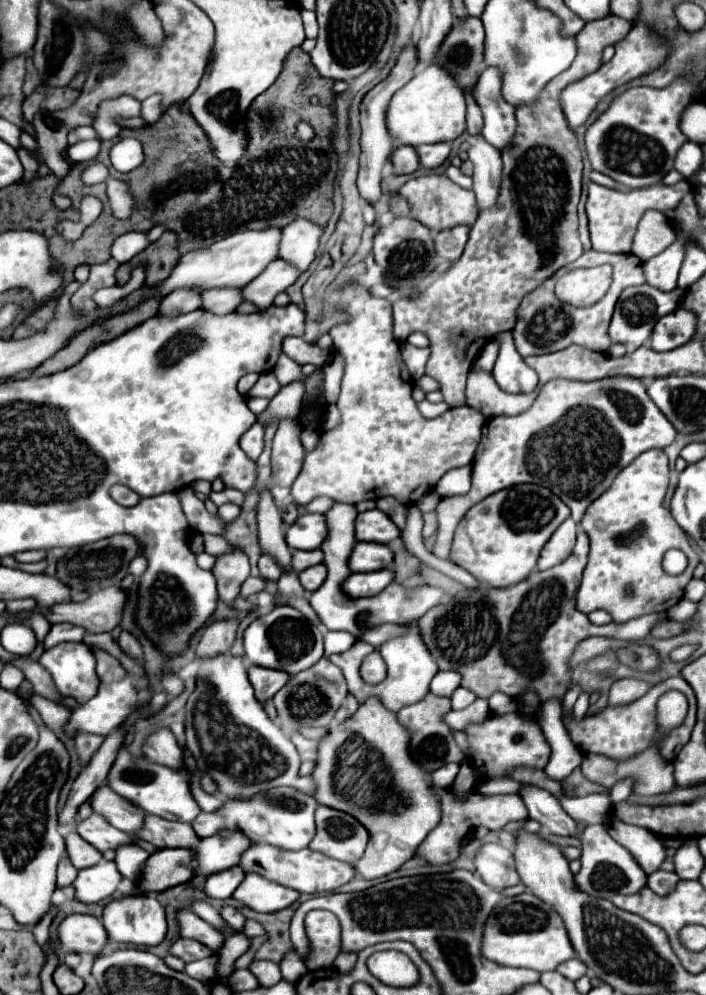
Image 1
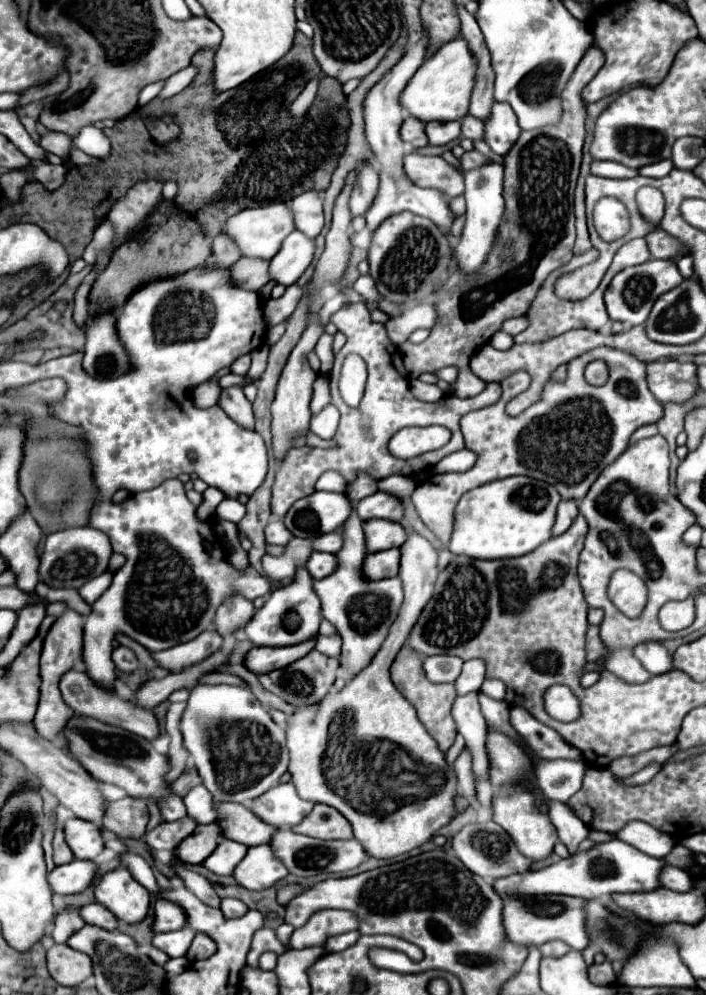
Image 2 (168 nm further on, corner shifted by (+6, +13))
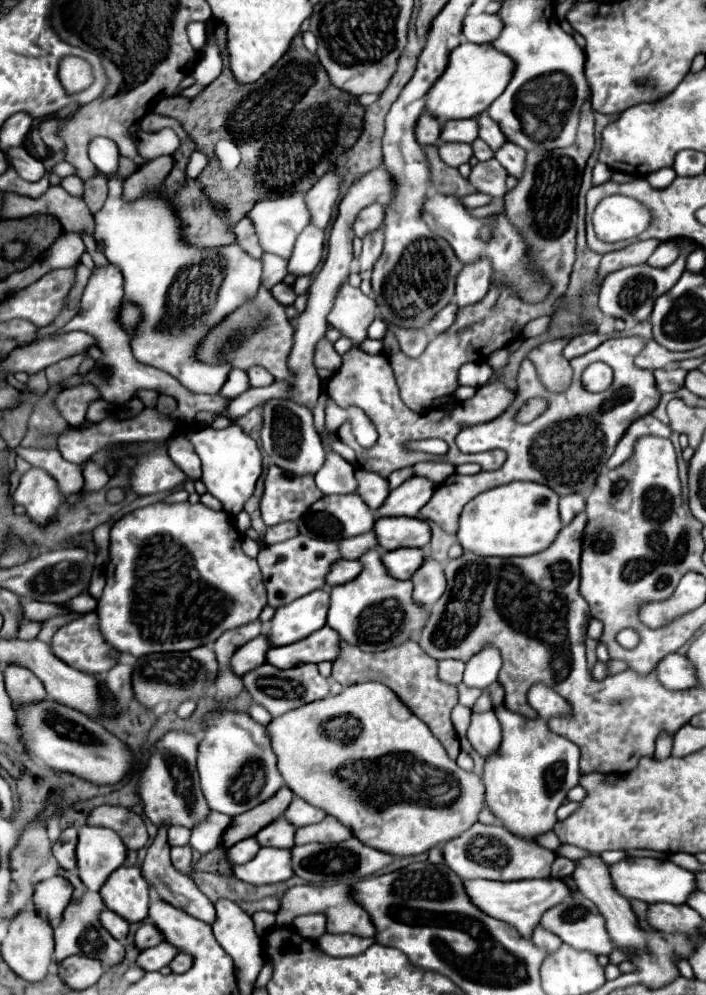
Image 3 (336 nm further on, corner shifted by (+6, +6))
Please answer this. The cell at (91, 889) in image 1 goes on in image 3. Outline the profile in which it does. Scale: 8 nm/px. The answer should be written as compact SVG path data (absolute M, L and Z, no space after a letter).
M53 876L53 878L41 880L35 886L33 902L35 902L37 910L51 924L57 924L61 920L61 914L63 914L65 906L71 902L71 894L73 894L71 882L63 876Z

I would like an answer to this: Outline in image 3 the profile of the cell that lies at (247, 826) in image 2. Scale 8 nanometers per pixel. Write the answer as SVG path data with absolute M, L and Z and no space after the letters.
M273 820L269 826L261 828L261 832L257 832L255 840L259 842L259 846L271 846L271 848L293 848L293 826L285 820Z

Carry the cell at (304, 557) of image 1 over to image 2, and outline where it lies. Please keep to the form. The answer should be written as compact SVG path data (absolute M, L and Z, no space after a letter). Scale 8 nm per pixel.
M333 531L333 533L325 533L321 537L317 537L313 541L315 551L327 551L327 553L335 553L339 551L343 545L343 533L341 531Z

